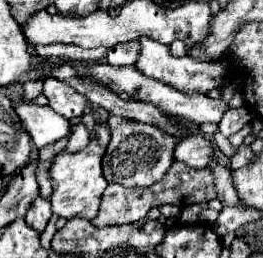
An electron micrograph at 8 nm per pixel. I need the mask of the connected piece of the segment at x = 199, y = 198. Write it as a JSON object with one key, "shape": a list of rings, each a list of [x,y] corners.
{"shape":[[[173,162],[171,170],[165,174],[165,178],[149,188],[123,188],[119,184],[109,184],[103,194],[99,214],[91,224],[95,228],[131,224],[131,222],[145,218],[151,208],[161,206],[161,204],[173,204],[173,206],[183,208],[185,202],[187,204],[201,204],[201,202],[209,202],[213,198],[217,198],[217,192],[215,192],[215,184],[213,184],[213,172],[209,168],[197,170],[197,168],[191,168],[183,162]]]}

